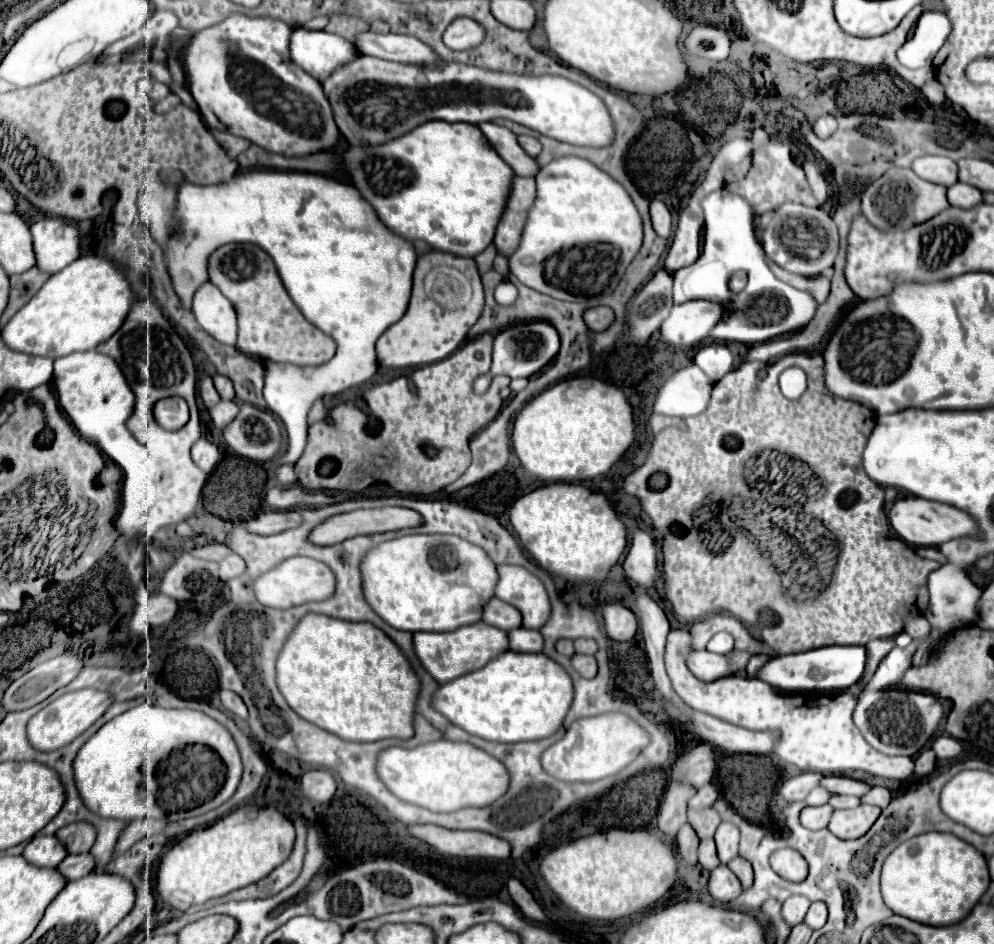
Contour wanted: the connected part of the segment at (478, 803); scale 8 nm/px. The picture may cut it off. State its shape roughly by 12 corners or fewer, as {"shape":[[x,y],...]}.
{"shape":[[448,739],[386,749],[378,775],[430,811],[486,807],[504,763]]}

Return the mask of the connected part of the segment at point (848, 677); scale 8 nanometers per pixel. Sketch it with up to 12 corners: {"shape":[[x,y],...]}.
{"shape":[[864,647],[782,655],[754,675],[780,691],[836,691],[860,681]]}

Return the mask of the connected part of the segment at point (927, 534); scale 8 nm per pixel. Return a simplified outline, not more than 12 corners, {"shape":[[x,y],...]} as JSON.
{"shape":[[922,497],[898,499],[894,531],[914,547],[978,533],[968,513]]}

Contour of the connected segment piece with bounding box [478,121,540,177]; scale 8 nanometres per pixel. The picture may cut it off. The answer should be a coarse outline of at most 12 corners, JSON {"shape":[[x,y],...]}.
{"shape":[[490,121],[478,127],[520,177],[536,177],[538,161],[510,129]]}

